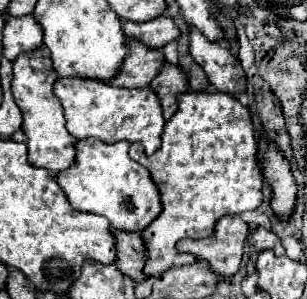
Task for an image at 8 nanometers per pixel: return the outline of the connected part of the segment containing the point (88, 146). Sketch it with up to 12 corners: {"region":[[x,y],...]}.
{"region":[[130,142],[76,144],[58,184],[76,210],[142,232],[162,212]]}

